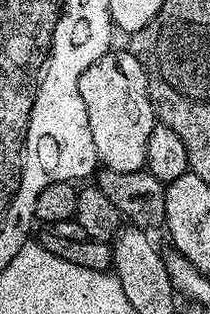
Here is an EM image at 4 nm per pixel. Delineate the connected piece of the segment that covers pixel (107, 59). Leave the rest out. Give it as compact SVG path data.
M126 48L107 50L104 56L100 56L100 60L96 60L96 64L89 66L80 76L80 96L88 112L88 128L92 128L92 144L96 144L99 163L112 172L136 172L143 169L148 156L148 138L152 136L156 115L140 60L136 60L136 56Z

